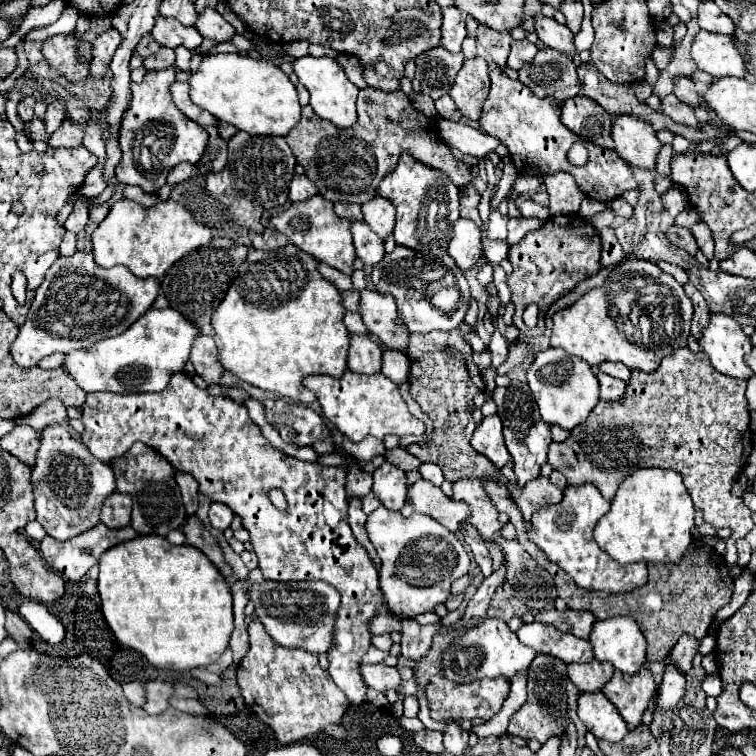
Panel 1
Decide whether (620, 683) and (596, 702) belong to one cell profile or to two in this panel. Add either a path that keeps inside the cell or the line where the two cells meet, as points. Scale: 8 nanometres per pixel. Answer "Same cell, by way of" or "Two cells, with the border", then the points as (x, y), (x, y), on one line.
Two cells, with the border (601, 691), (614, 704), (614, 709), (617, 709), (619, 711), (620, 717), (623, 718), (623, 720), (625, 720), (627, 726), (630, 729)

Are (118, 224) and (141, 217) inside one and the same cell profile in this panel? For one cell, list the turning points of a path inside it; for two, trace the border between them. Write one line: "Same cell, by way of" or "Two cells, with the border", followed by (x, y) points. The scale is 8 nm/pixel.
Same cell, by way of (129, 219)

